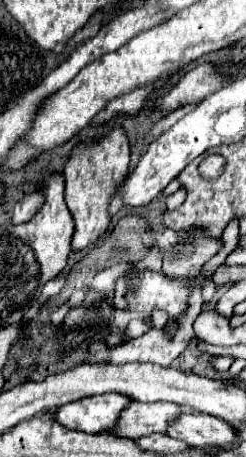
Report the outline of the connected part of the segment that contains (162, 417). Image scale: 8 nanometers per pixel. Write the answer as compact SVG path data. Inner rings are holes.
M133 401L119 417L117 427L111 431L119 437L131 437L139 439L143 435L151 433L165 433L167 425L179 417L179 405L171 405L169 401L157 401L157 403L139 403Z

